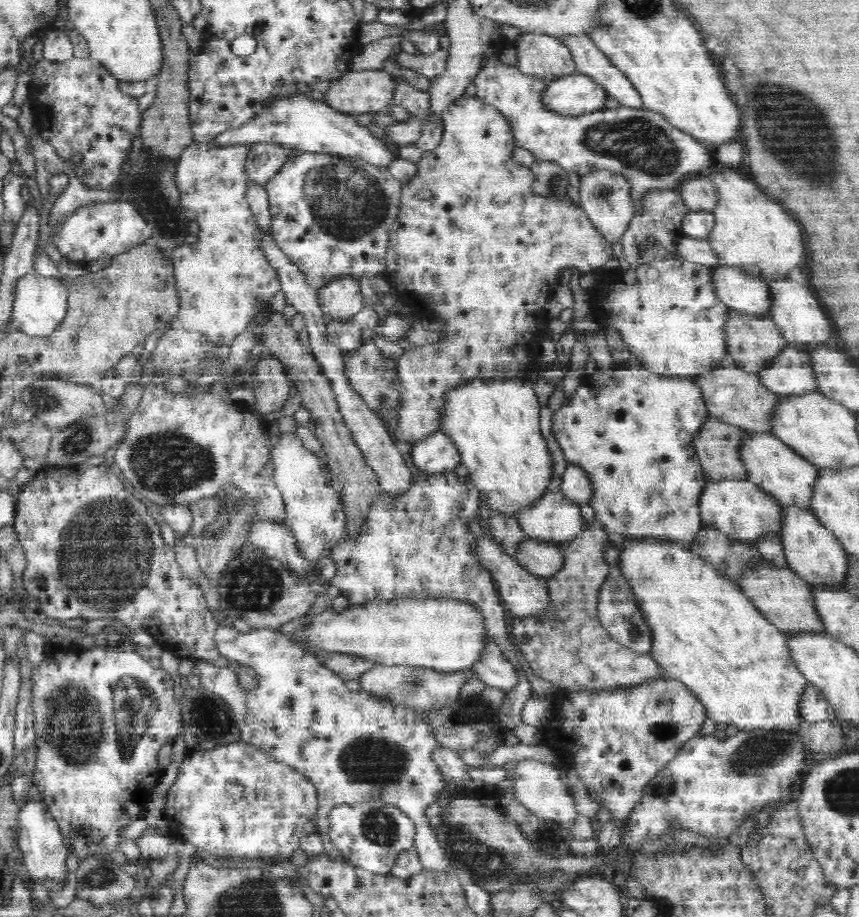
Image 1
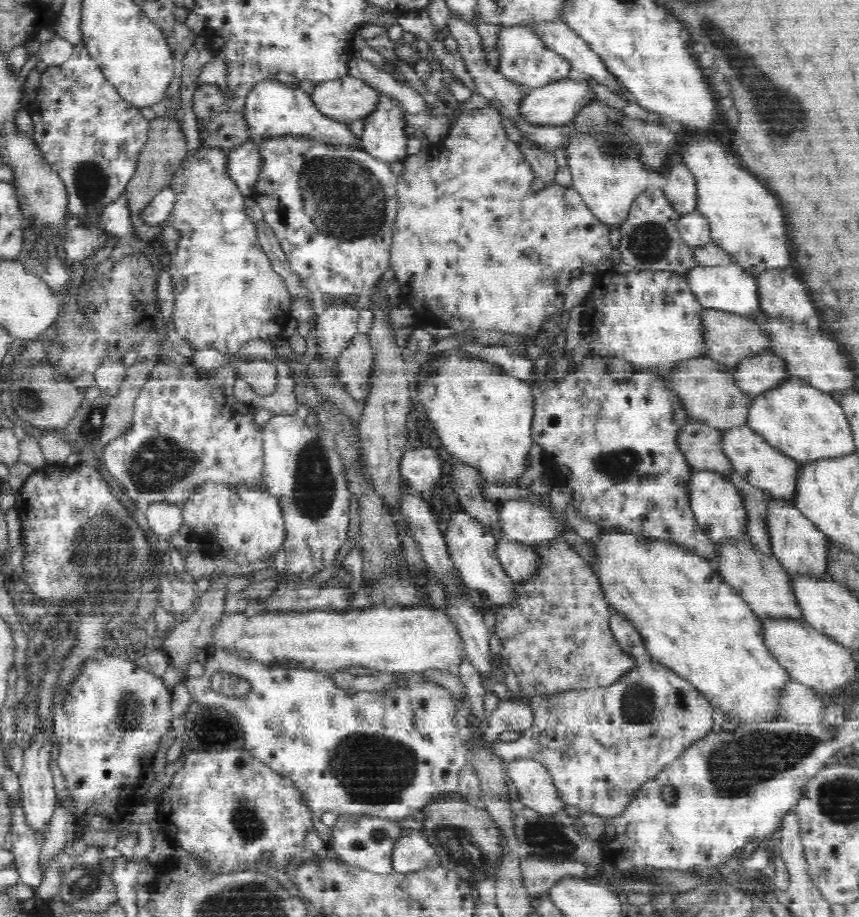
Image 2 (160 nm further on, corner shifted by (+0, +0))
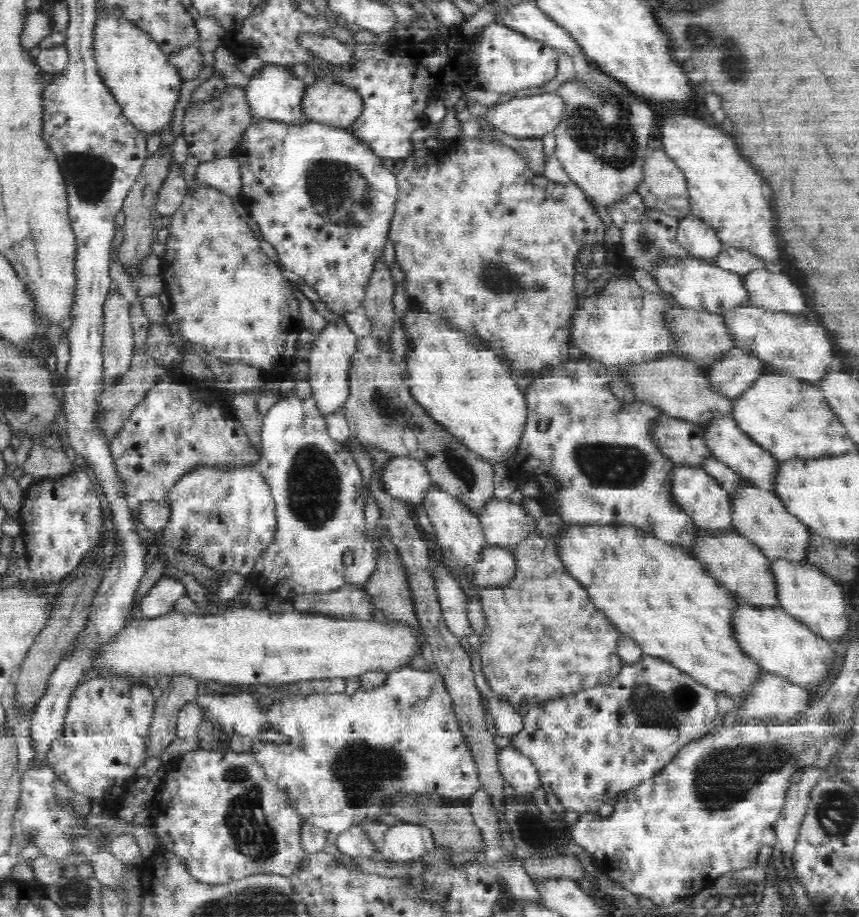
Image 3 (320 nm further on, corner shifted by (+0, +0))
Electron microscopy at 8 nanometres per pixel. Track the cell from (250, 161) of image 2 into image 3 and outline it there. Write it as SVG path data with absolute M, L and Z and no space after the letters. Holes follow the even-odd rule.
M237 154L200 163L196 173L199 182L221 188L226 195L241 198L243 189L242 166Z

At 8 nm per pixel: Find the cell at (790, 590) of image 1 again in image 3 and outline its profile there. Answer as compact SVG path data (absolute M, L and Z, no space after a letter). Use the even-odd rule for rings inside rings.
M700 531L697 547L690 552L707 562L705 569L736 595L740 605L752 605L758 609L780 607L773 561L749 538L737 532L722 536L708 536Z

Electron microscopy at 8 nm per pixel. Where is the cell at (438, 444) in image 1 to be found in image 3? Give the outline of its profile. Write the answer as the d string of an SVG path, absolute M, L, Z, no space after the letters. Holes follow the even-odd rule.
M396 456L386 466L383 479L387 491L407 503L422 503L425 496L435 486L430 470L424 461L412 456Z

